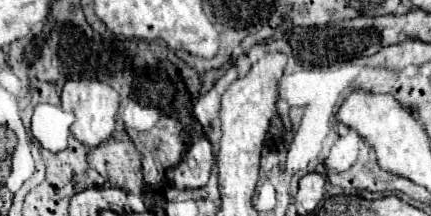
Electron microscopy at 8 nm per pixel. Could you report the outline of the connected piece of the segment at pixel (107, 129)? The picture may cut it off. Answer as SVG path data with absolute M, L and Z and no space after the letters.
M91 79L67 81L63 85L63 93L61 93L61 107L65 111L75 113L75 123L71 125L71 135L77 141L81 141L83 145L97 147L99 143L111 139L111 135L115 131L115 115L119 109L119 95L111 85L91 81Z

